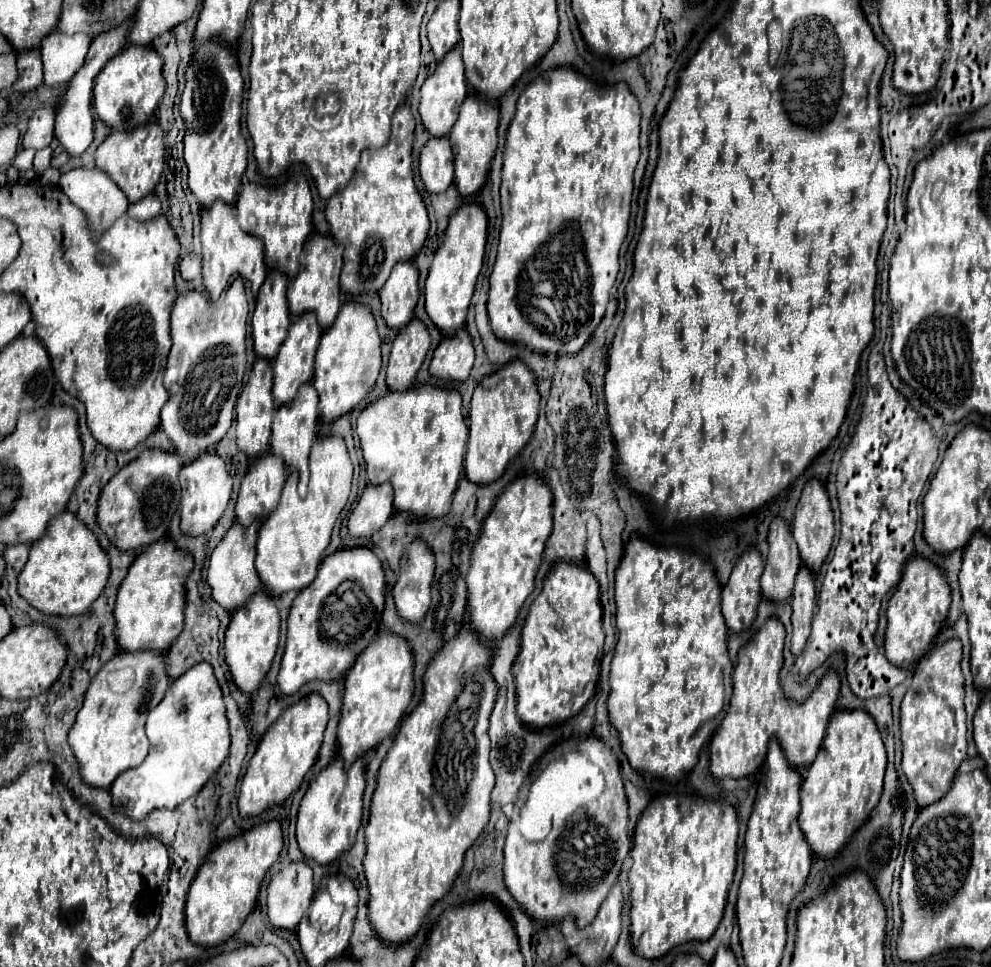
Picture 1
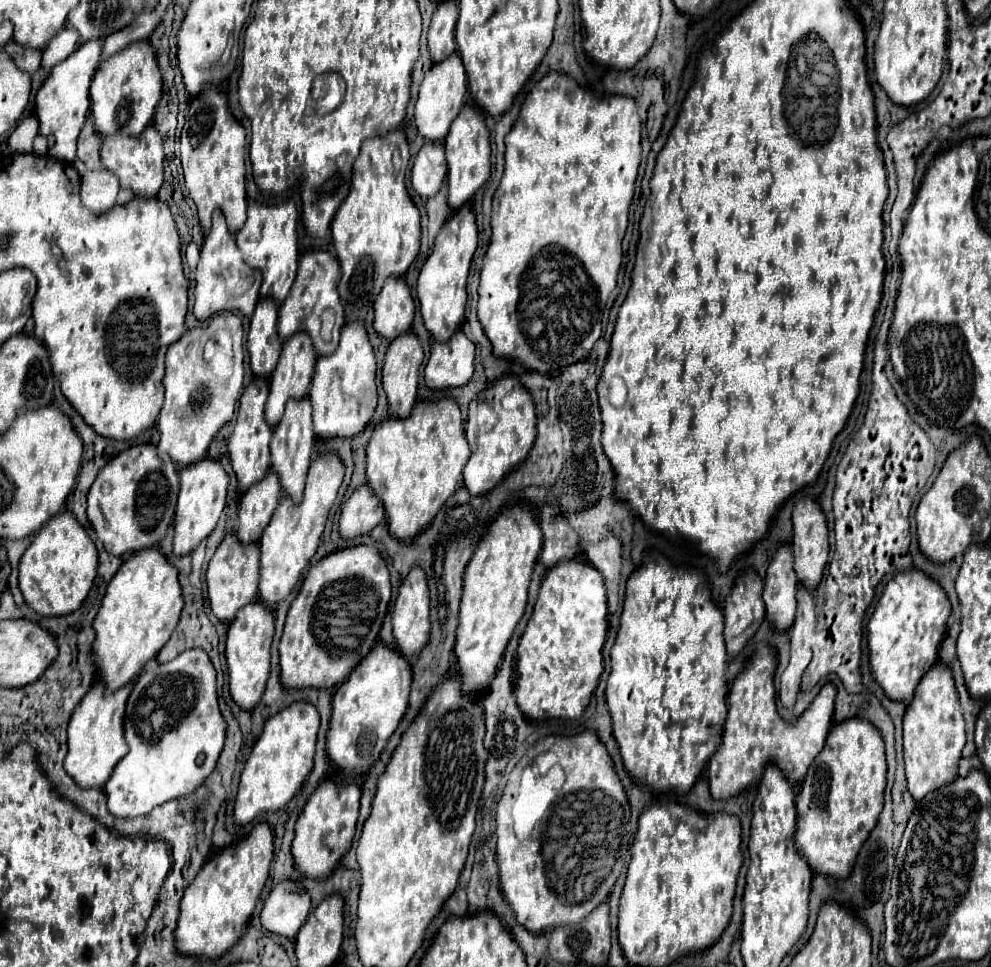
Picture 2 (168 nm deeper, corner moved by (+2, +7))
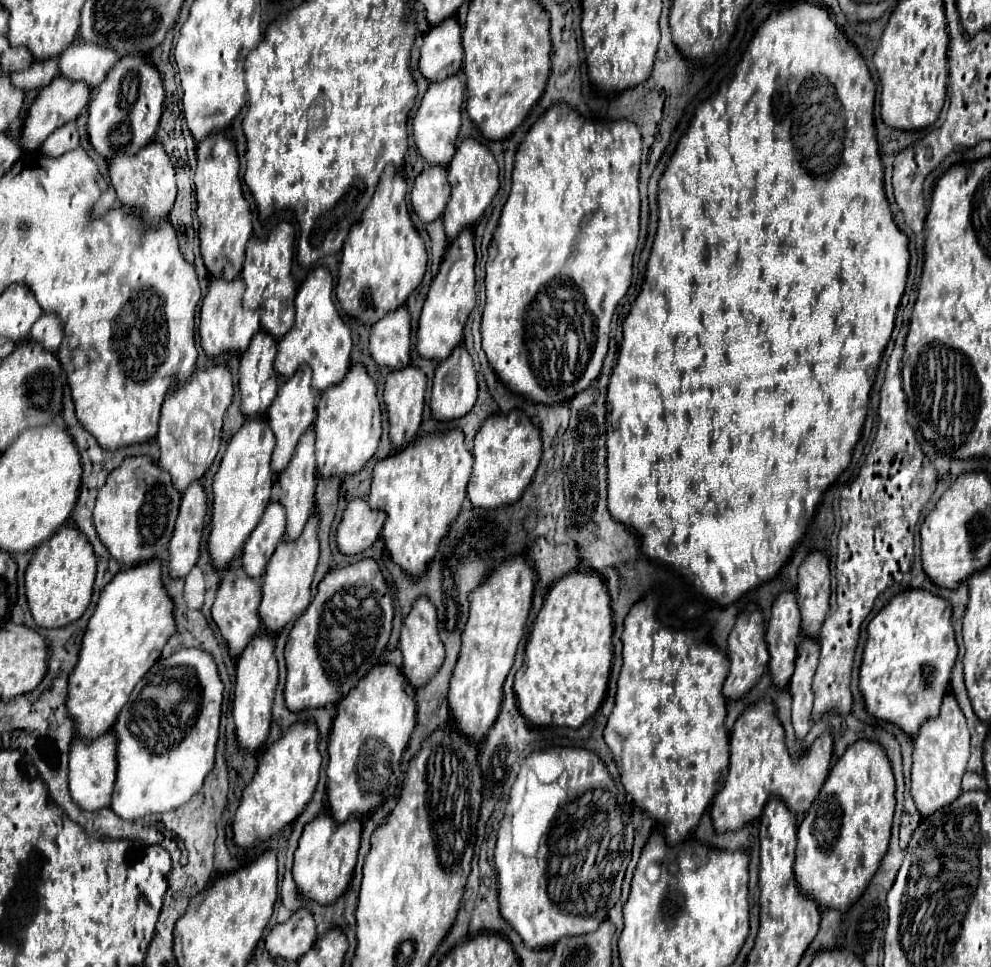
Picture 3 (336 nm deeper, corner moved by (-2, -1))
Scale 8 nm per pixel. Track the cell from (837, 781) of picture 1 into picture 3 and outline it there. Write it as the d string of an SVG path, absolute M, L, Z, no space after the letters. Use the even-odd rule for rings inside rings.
M857 741L847 747L847 751L835 761L825 779L821 793L815 797L811 809L803 817L797 831L797 851L795 851L795 877L805 895L813 895L813 899L821 907L847 909L851 903L859 899L863 889L869 885L875 869L887 851L891 837L891 819L895 811L895 779L891 771L889 757L885 749L875 741Z

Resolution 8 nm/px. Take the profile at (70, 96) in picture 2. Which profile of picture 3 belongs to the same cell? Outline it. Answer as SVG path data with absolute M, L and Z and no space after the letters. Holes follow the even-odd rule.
M63 75L55 77L49 85L45 85L39 93L39 97L35 99L35 103L31 105L27 119L25 119L25 127L23 127L23 137L27 137L27 141L31 141L31 145L35 145L35 151L41 147L41 143L59 127L77 121L77 117L81 115L81 111L87 107L89 103L89 95L91 95L91 87L85 81L71 81Z

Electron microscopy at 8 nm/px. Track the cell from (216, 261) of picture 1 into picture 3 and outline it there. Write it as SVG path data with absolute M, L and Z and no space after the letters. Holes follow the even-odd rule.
M211 277L207 297L201 305L201 323L199 323L199 335L201 335L201 347L209 357L221 357L229 351L245 351L253 335L261 327L261 313L259 309L245 309L241 303L245 291L245 283L241 277L235 277L233 281L227 281L223 277Z

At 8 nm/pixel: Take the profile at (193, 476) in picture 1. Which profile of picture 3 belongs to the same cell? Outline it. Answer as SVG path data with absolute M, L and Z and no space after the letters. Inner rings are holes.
M201 481L191 483L181 499L179 517L169 541L171 577L185 577L199 559L209 525L209 499Z

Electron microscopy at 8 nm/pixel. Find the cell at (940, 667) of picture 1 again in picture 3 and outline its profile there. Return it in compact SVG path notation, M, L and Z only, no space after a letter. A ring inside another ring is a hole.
M951 691L943 695L941 711L935 719L927 719L913 739L913 767L911 767L911 795L923 817L935 809L951 805L961 795L961 779L969 761L969 729L965 715Z

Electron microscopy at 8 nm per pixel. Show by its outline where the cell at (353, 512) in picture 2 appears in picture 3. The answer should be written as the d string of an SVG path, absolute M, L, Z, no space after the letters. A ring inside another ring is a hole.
M353 499L337 527L337 547L343 555L357 555L371 547L385 523L385 511L371 509L365 499Z

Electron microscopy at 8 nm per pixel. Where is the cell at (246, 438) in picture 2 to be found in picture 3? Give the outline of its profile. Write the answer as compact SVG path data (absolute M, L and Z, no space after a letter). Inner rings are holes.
M249 417L243 427L231 437L227 451L221 459L219 471L213 481L215 509L211 517L211 535L209 535L209 553L217 569L223 569L233 563L241 553L241 547L249 533L259 523L273 485L271 471L271 451L273 451L273 433L265 417Z

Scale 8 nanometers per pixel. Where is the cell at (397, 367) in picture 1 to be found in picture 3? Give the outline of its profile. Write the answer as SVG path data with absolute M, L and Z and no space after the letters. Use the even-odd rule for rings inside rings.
M407 365L399 371L391 371L385 379L383 399L389 413L389 435L395 447L403 447L417 437L421 417L423 417L423 407L425 407L425 383L427 383L425 373L415 365Z

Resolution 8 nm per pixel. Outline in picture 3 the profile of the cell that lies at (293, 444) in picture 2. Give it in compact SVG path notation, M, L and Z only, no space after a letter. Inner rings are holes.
M313 429L305 431L303 437L299 439L297 447L295 447L295 453L289 461L289 465L279 473L277 481L281 485L281 505L285 507L287 511L287 537L293 541L301 535L313 507L315 507L315 477L317 477L317 465L315 465L315 433Z

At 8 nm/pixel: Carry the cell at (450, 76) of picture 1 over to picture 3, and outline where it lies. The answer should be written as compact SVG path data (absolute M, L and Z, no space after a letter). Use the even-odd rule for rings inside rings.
M451 75L447 77L447 81L431 83L427 93L421 99L421 105L413 119L413 135L415 135L415 145L419 153L429 165L449 165L455 153L457 135L461 129L463 95L465 95L465 81L459 75Z

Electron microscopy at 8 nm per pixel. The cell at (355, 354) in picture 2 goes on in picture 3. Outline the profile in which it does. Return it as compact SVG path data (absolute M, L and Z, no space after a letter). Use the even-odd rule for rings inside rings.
M351 365L337 385L331 385L321 393L315 417L315 435L317 471L323 477L357 473L375 455L381 437L381 407L377 401L375 381L363 365Z

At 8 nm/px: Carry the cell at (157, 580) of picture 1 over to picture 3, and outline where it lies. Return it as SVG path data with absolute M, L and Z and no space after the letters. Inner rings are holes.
M159 559L119 571L101 591L95 613L83 635L79 663L69 677L69 715L75 721L75 735L91 739L107 731L133 687L161 657L161 649L177 629L173 601L163 585L163 563Z

